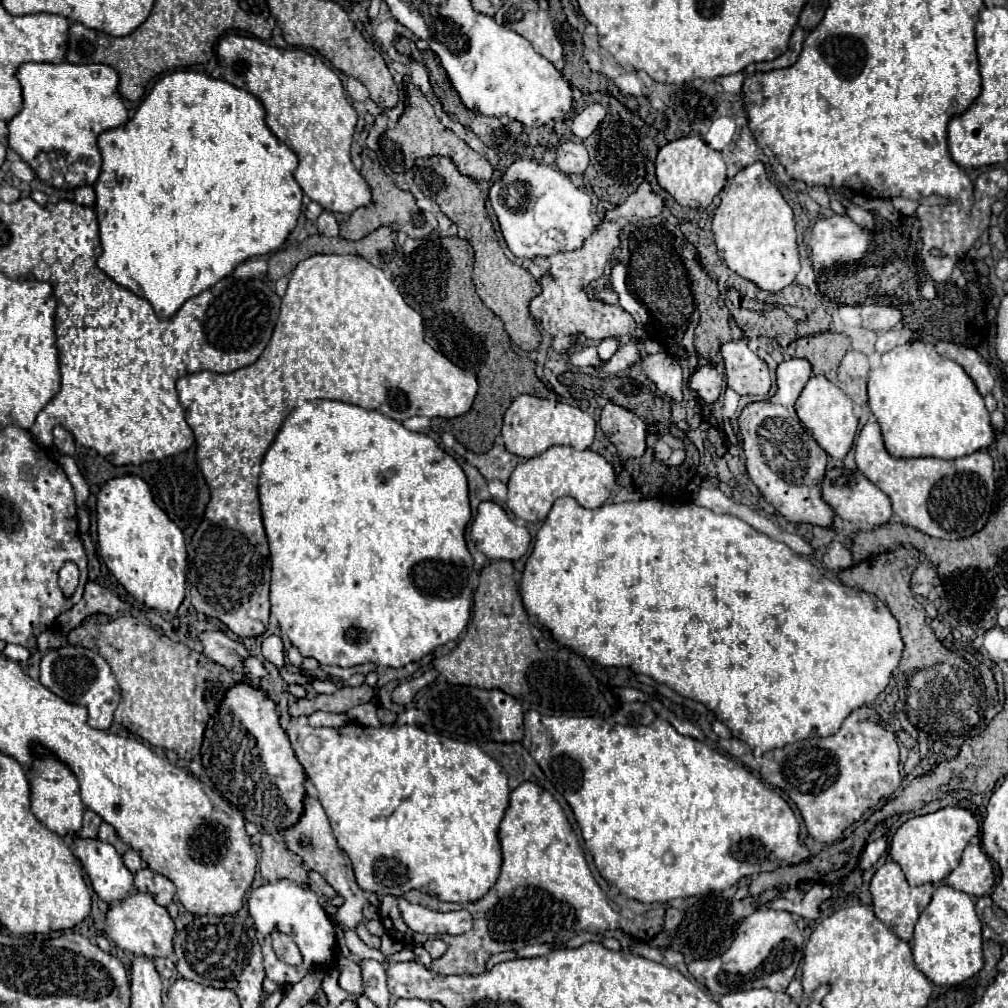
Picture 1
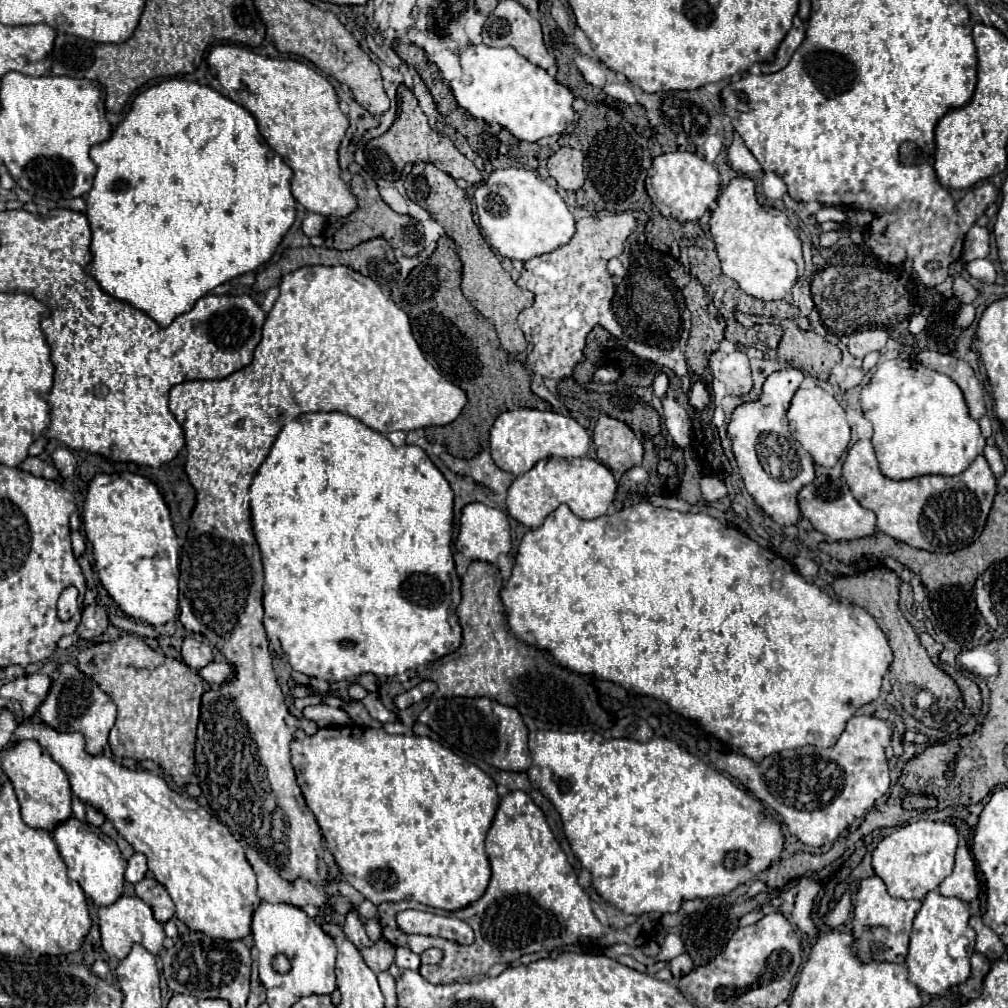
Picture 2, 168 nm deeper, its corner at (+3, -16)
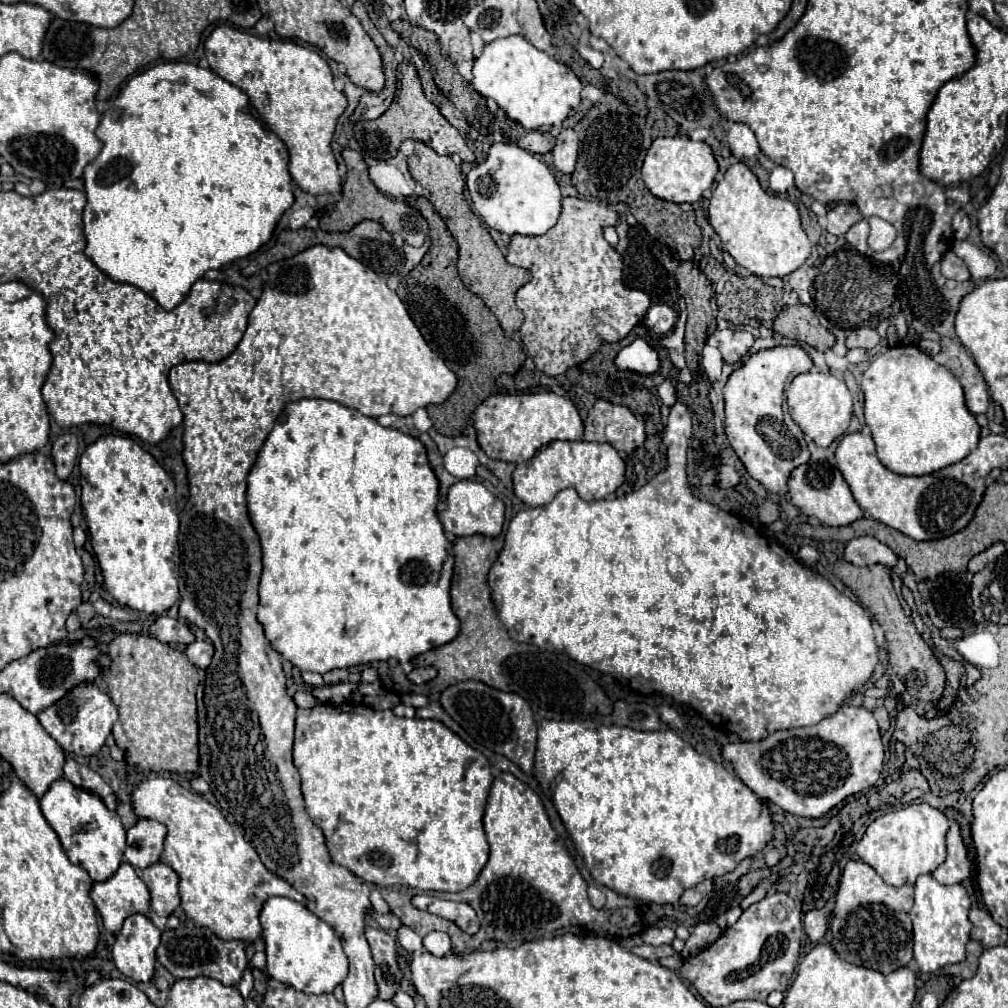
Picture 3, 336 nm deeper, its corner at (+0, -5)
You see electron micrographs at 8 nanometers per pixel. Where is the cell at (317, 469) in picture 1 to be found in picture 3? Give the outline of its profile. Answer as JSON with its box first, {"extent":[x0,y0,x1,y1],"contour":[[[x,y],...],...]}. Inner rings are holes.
{"extent":[247,399,459,675],"contour":[[[301,399],[289,403],[277,417],[247,477],[247,509],[263,549],[263,573],[259,583],[257,619],[263,625],[265,637],[271,643],[271,647],[301,671],[313,671],[323,675],[333,669],[363,665],[371,661],[409,661],[433,647],[453,641],[459,635],[459,619],[451,611],[449,595],[435,593],[449,551],[449,541],[443,533],[443,525],[437,519],[437,501],[439,481],[433,469],[429,467],[425,447],[419,439],[391,427],[381,427],[373,417],[367,417],[357,409],[349,409],[337,401]]]}

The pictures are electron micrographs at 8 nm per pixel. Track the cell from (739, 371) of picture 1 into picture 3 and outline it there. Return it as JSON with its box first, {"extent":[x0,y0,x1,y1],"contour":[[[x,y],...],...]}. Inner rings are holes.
{"extent":[707,329,755,363],"contour":[[[717,329],[707,343],[713,347],[719,347],[723,359],[727,363],[737,363],[741,357],[749,351],[755,337],[745,329]]]}

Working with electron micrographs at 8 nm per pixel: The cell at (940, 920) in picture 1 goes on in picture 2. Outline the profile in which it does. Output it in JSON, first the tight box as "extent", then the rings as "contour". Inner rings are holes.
{"extent":[906,892,974,994],"contour":[[[930,892],[922,900],[922,908],[914,918],[914,928],[910,934],[910,952],[906,958],[908,966],[908,980],[916,984],[920,990],[928,994],[944,994],[946,988],[962,984],[970,978],[970,958],[958,958],[954,960],[948,954],[948,944],[954,942],[960,936],[966,936],[968,940],[974,940],[974,930],[968,924],[970,914],[968,906],[958,898],[946,898],[938,892]]]}

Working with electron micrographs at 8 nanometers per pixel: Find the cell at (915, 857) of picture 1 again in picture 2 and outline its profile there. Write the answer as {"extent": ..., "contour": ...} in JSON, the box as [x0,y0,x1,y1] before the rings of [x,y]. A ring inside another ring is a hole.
{"extent":[872,822,958,900],"contour":[[[910,822],[886,836],[872,852],[872,868],[880,876],[894,898],[924,900],[928,892],[938,890],[942,880],[954,868],[954,852],[958,848],[958,832],[948,822]]]}

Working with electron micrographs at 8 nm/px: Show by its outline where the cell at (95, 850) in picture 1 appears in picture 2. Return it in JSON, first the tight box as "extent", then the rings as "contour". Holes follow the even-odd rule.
{"extent":[52,818,124,906],"contour":[[[76,818],[66,820],[64,824],[58,824],[52,832],[60,856],[64,858],[68,866],[68,876],[80,884],[86,896],[94,900],[96,906],[110,906],[124,894],[124,860],[118,852],[118,846],[112,838],[104,836],[100,828],[94,828],[86,822],[78,822]]]}

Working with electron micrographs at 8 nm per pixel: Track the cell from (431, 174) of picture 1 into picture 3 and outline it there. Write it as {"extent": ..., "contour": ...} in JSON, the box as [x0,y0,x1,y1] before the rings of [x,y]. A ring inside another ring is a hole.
{"extent":[407,141,531,333],"contour":[[[417,141],[415,151],[407,157],[407,163],[409,163],[409,173],[423,187],[423,191],[427,193],[427,199],[433,203],[435,211],[443,217],[447,229],[451,231],[451,235],[455,237],[455,241],[459,245],[457,271],[459,271],[461,281],[465,283],[465,287],[469,291],[473,291],[475,295],[479,295],[485,301],[485,305],[499,319],[505,333],[517,331],[523,325],[523,313],[515,305],[515,293],[519,287],[523,287],[531,279],[531,273],[523,267],[509,265],[505,261],[505,255],[499,251],[499,247],[491,239],[489,231],[473,215],[471,207],[465,201],[465,195],[463,195],[465,177],[463,177],[459,165],[451,157],[447,157],[447,155],[441,157],[431,147]]]}

